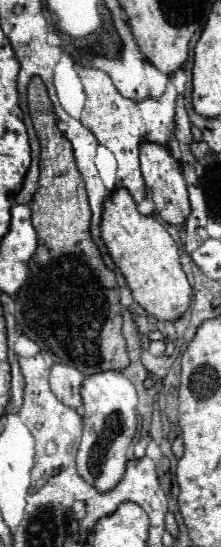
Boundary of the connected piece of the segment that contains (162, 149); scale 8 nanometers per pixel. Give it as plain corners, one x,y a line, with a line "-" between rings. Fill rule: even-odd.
142,140
140,142
140,166
142,166
144,182
146,182
146,196
154,200
156,212
168,224
182,224
186,216
190,214
190,206
188,206
188,192
186,192
184,176
180,172
180,164
174,160
174,156
168,152
166,146

